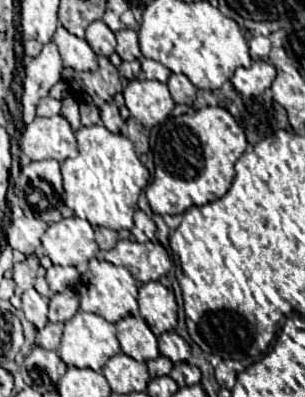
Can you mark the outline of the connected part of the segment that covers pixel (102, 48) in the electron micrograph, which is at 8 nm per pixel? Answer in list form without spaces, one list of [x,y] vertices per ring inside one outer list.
[[[96,20],[88,26],[86,42],[98,56],[110,56],[114,54],[114,48],[116,48],[116,36],[102,20]]]

